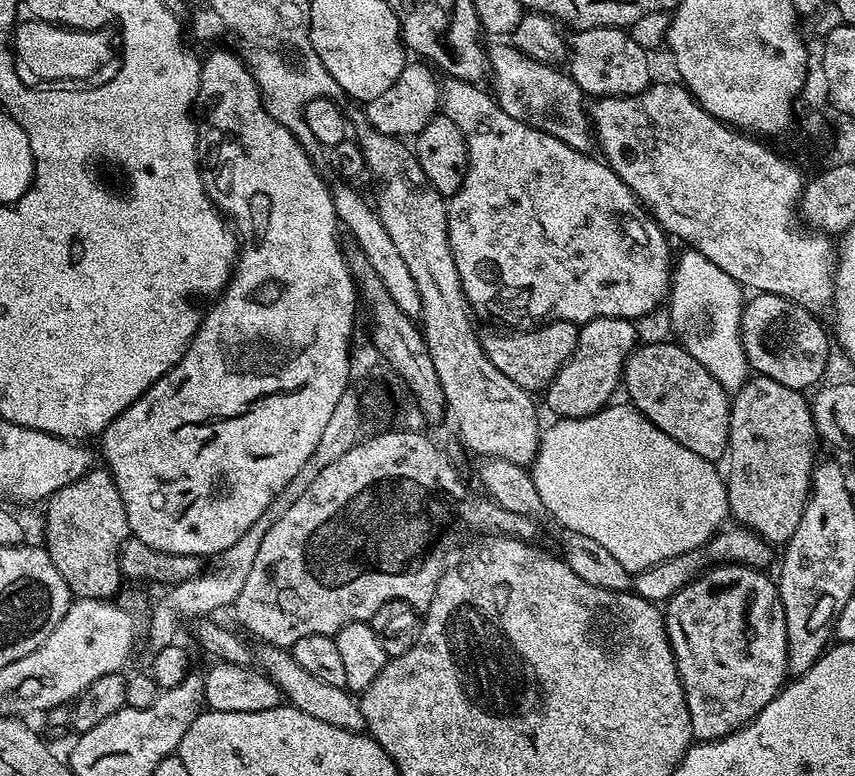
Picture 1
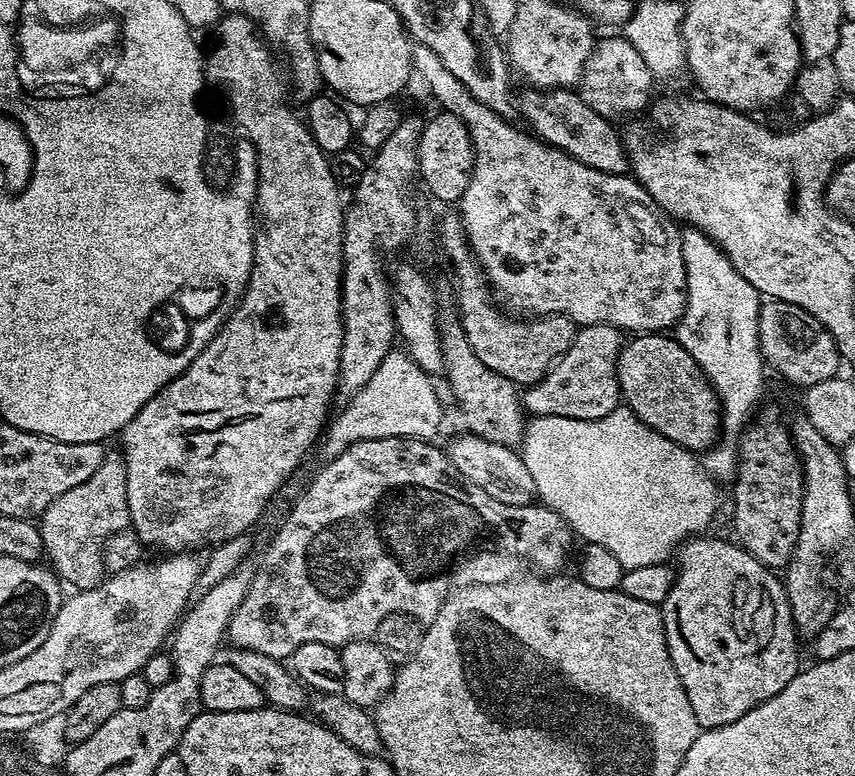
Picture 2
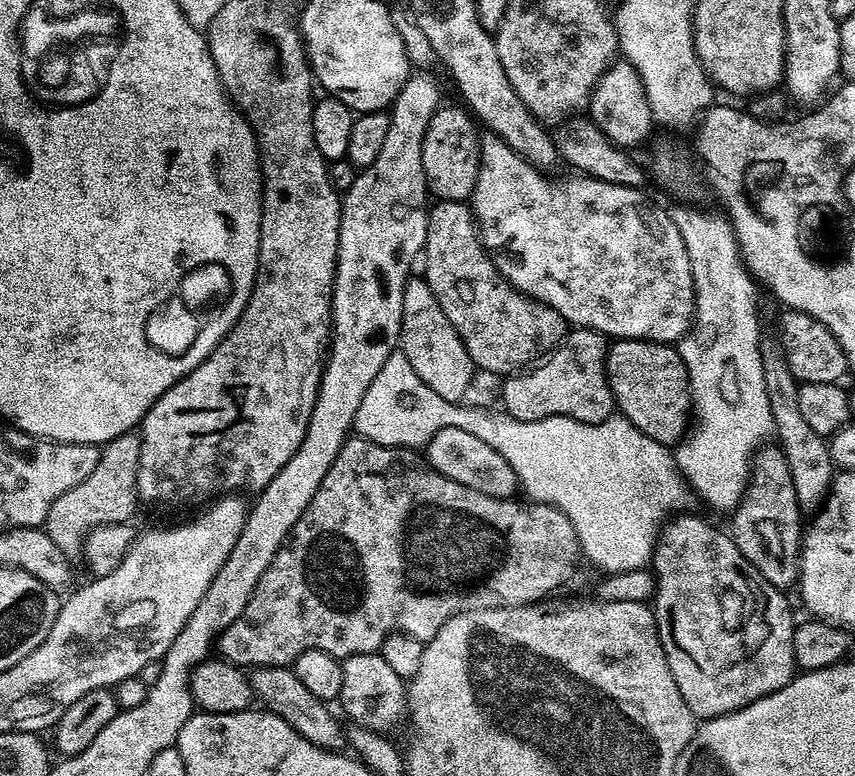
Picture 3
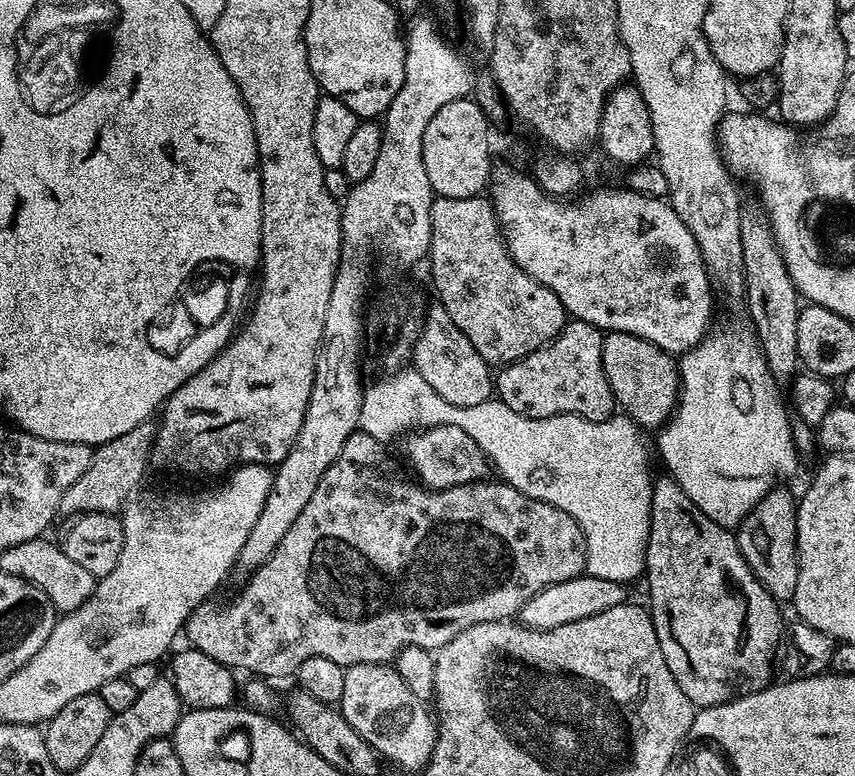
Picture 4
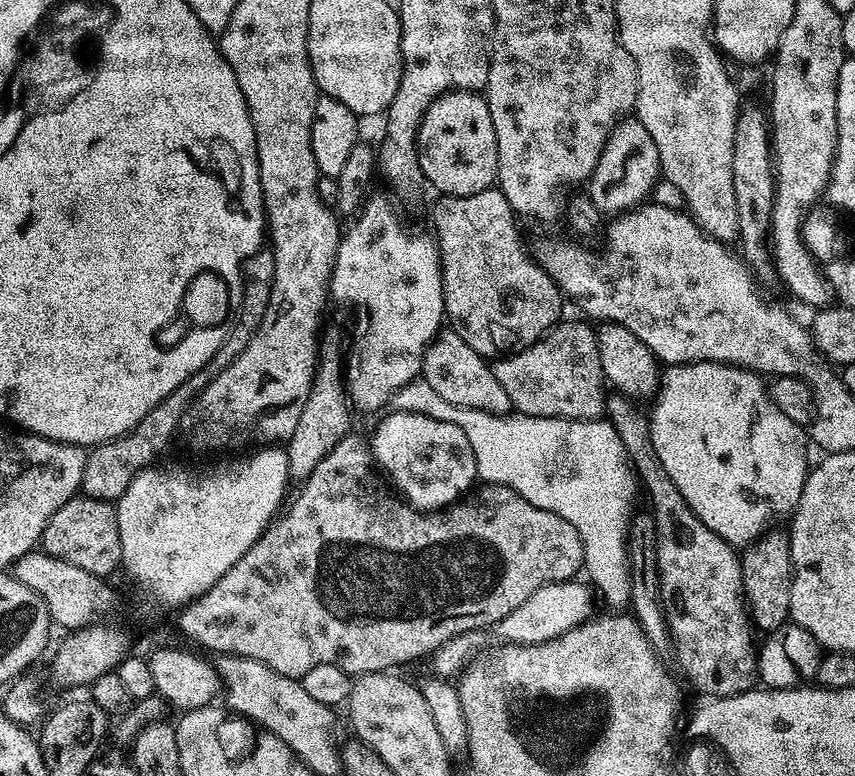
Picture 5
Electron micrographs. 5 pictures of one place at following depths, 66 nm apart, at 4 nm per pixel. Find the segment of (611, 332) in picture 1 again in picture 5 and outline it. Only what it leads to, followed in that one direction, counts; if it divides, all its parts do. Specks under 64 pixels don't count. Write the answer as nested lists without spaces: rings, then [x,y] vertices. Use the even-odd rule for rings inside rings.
[[[583,319],[566,320],[557,323],[529,348],[499,357],[492,364],[498,386],[506,390],[506,398],[510,398],[513,409],[521,416],[599,420],[605,415],[606,381],[602,362],[598,358],[596,328]]]

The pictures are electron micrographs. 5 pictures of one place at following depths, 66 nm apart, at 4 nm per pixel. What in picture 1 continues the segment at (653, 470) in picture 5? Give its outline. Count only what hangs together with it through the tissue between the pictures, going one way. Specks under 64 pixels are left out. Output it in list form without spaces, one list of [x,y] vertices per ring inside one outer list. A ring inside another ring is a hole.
[[[718,564],[709,567],[698,579],[690,582],[678,594],[674,594],[666,602],[663,609],[664,625],[668,631],[668,641],[672,647],[672,653],[676,659],[676,669],[680,675],[680,681],[686,694],[686,706],[690,710],[690,722],[692,723],[692,735],[697,741],[720,740],[731,732],[738,732],[744,725],[749,724],[770,701],[780,693],[789,679],[788,647],[786,646],[786,614],[782,610],[780,590],[775,579],[772,580],[761,569],[747,568],[745,564]]]

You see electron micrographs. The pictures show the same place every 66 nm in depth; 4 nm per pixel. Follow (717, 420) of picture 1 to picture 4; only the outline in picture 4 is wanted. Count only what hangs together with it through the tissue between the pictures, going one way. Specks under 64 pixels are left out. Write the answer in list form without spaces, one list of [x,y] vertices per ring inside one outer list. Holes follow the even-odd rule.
[[[609,332],[602,342],[602,366],[610,382],[610,390],[616,399],[619,411],[632,420],[641,429],[659,430],[668,423],[678,399],[680,369],[673,353],[664,352],[658,346],[625,332]]]

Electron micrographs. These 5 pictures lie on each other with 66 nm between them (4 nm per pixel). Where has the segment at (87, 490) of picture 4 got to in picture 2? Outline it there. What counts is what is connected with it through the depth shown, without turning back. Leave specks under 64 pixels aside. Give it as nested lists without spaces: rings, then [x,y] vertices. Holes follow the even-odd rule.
[[[109,451],[102,458],[102,466],[86,478],[86,482],[78,482],[78,486],[70,486],[66,494],[58,494],[50,506],[38,517],[38,527],[42,534],[44,556],[53,572],[69,589],[97,588],[105,579],[104,544],[115,532],[123,532],[130,524],[130,510],[126,502],[126,466],[124,457],[119,451]]]

